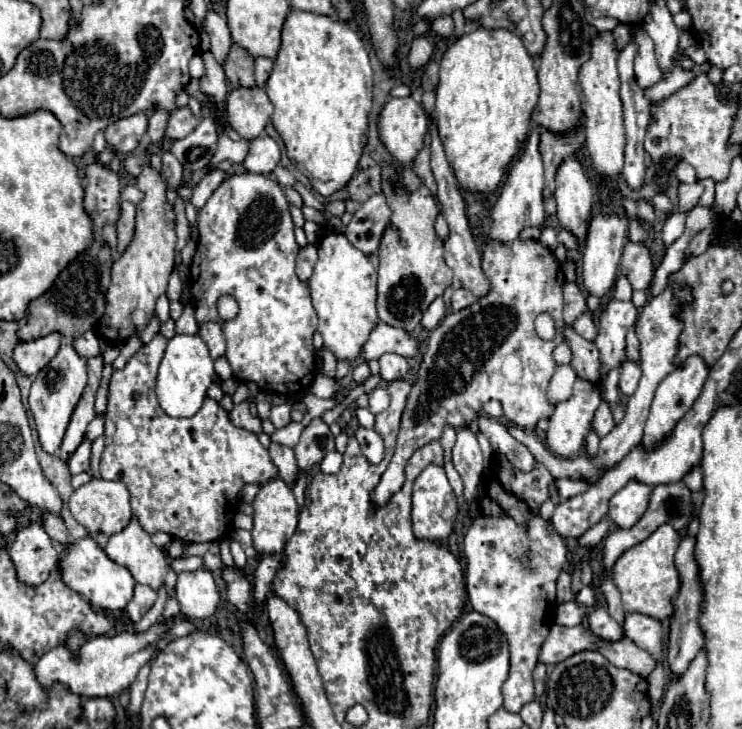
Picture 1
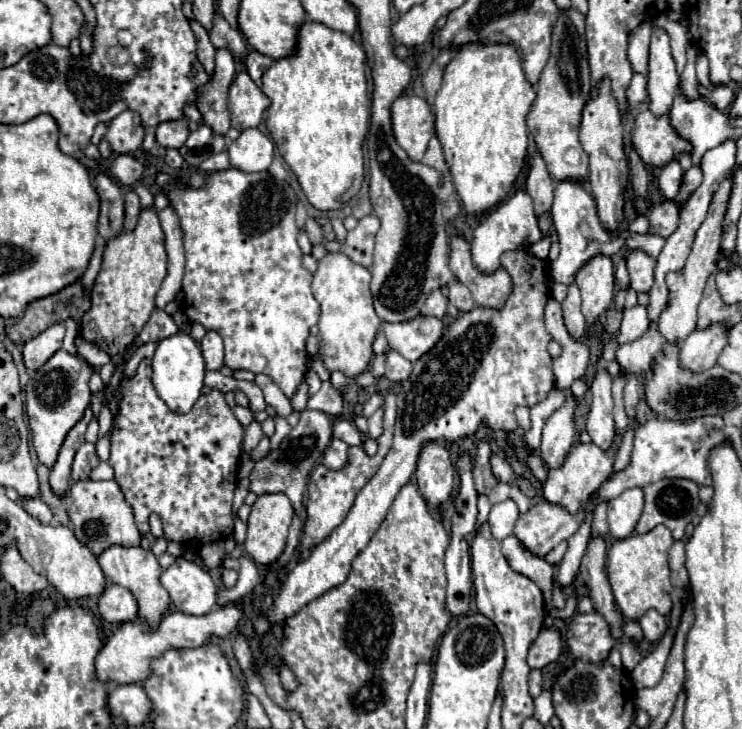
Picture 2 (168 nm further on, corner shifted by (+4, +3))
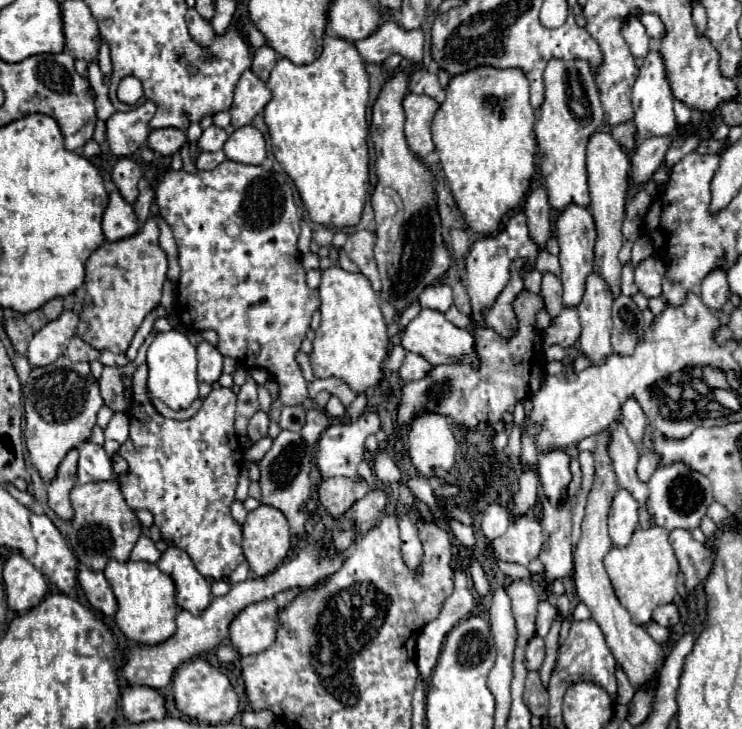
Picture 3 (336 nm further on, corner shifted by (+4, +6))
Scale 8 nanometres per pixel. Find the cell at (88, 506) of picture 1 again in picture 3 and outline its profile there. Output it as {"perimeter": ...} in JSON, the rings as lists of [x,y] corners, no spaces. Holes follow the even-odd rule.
{"perimeter":[[[110,479],[110,481],[96,481],[84,485],[76,483],[70,493],[70,501],[72,501],[74,517],[70,521],[72,531],[68,539],[80,563],[94,571],[102,571],[108,559],[126,561],[138,537],[142,535],[142,523],[138,521],[136,513],[126,505],[118,481]]]}

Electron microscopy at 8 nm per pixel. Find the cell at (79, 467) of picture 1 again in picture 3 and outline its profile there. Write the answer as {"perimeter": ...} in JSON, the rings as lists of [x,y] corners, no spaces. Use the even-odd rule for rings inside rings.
{"perimeter":[[[94,443],[80,445],[80,461],[78,461],[78,481],[106,481],[112,477],[112,461],[106,457],[104,449]]]}

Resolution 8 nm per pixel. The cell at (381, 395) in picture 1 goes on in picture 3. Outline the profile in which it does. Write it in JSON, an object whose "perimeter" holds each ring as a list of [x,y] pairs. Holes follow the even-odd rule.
{"perimeter":[[[368,407],[356,421],[352,421],[350,425],[330,425],[324,435],[320,435],[318,441],[318,469],[322,473],[322,477],[334,477],[334,475],[342,475],[342,477],[350,477],[356,479],[356,467],[364,457],[364,441],[368,435],[376,433],[380,429],[380,415],[376,409]]]}

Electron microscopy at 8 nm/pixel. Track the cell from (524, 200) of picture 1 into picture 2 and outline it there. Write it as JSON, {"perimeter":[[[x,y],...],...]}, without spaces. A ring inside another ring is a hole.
{"perimeter":[[[518,190],[514,196],[506,198],[500,202],[474,230],[474,240],[472,240],[472,262],[482,274],[492,274],[500,270],[500,256],[508,250],[524,250],[524,242],[534,244],[542,238],[540,228],[538,228],[538,218],[534,214],[534,204],[532,198],[526,194],[526,190]]]}

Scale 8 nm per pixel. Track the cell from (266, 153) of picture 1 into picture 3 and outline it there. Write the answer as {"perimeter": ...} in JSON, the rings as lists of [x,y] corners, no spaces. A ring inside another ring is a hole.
{"perimeter":[[[252,125],[240,127],[224,143],[224,153],[230,161],[238,161],[244,165],[260,165],[266,159],[264,135]]]}

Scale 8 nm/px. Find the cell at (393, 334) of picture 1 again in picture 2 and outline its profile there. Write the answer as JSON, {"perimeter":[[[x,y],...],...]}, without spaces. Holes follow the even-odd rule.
{"perimeter":[[[416,316],[410,322],[382,324],[388,346],[400,352],[410,362],[416,362],[444,336],[446,322],[432,316]]]}

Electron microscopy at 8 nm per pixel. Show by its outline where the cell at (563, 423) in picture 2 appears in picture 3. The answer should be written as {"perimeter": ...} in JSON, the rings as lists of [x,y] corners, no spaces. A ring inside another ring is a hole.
{"perimeter":[[[564,449],[540,451],[536,471],[542,481],[542,491],[544,495],[548,495],[548,499],[560,499],[560,495],[564,493],[568,479],[572,479],[568,465],[570,457]]]}

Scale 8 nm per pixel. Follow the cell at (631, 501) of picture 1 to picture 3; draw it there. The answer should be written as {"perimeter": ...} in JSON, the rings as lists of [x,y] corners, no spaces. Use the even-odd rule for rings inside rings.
{"perimeter":[[[618,489],[608,517],[608,531],[614,545],[622,547],[628,543],[628,539],[638,527],[638,513],[640,513],[640,503],[632,497],[632,493],[626,489]]]}

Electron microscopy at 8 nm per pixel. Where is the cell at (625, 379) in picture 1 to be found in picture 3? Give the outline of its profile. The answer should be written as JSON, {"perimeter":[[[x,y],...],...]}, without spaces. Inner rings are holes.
{"perimeter":[[[628,397],[628,401],[622,405],[622,423],[634,443],[640,443],[646,429],[646,415],[638,401],[634,397]]]}

